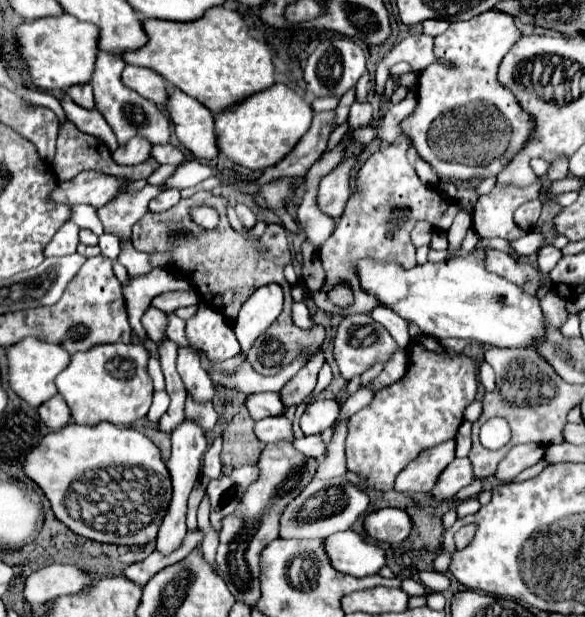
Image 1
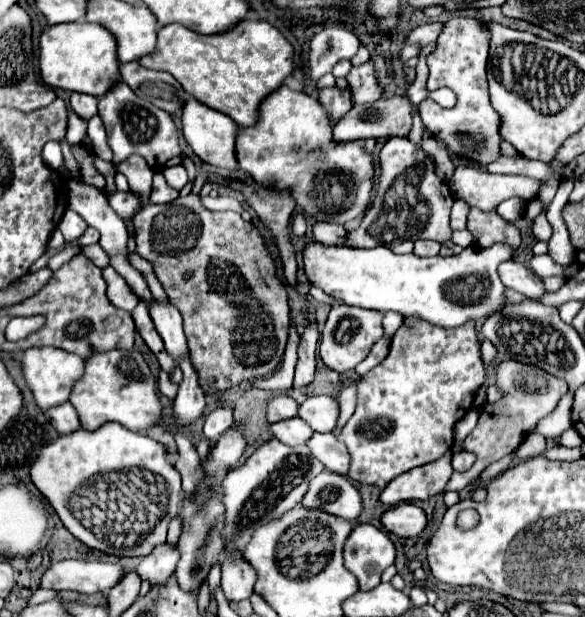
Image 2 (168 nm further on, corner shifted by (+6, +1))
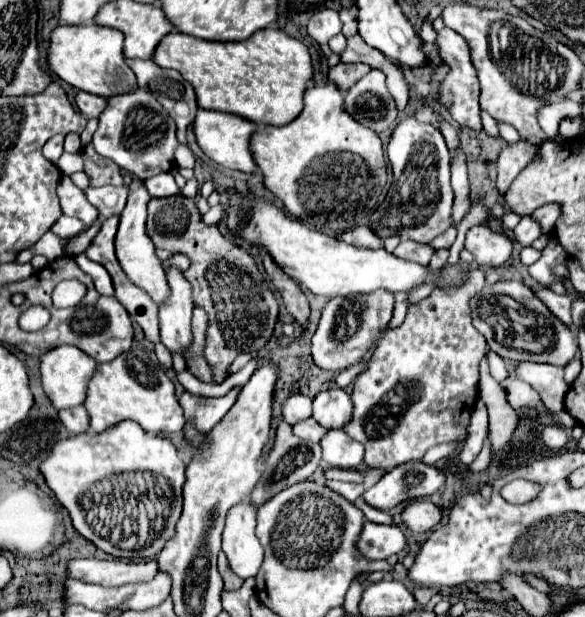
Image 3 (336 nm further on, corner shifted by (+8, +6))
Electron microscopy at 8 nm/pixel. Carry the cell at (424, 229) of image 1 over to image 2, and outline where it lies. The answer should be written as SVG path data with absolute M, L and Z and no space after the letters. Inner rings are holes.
M419 239L419 241L415 241L413 253L415 253L415 255L421 255L421 257L427 257L427 255L439 255L439 249L441 249L441 245L439 245L437 241Z

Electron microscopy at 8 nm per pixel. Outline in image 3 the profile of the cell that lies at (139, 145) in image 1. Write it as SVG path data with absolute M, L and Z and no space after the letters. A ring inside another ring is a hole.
M133 180L129 186L129 200L125 210L121 212L121 222L119 222L119 230L115 236L115 252L117 252L117 260L123 268L123 272L137 284L141 286L155 302L163 302L169 296L169 288L167 288L167 280L165 280L165 272L161 266L161 260L155 252L155 246L151 242L151 238L145 232L145 216L147 216L147 200L151 200L151 196L147 194L147 190L143 188L141 180Z

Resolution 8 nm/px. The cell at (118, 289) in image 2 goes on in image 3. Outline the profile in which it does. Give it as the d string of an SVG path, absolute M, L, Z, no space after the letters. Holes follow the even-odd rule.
M83 254L83 256L77 256L75 262L79 264L79 268L81 268L85 274L89 274L89 276L93 278L95 288L97 288L99 294L105 294L105 296L111 296L111 294L113 294L113 282L111 282L107 270L105 270L101 264L91 262L85 254Z

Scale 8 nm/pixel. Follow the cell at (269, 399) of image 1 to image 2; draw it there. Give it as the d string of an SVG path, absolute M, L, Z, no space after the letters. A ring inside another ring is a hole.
M279 395L267 401L267 421L269 423L277 423L289 417L297 417L297 403L295 399L291 399L289 395Z

